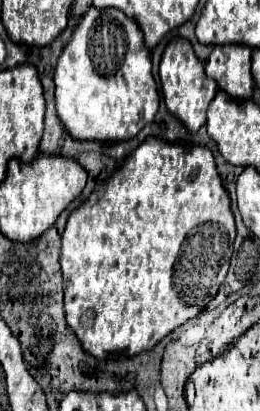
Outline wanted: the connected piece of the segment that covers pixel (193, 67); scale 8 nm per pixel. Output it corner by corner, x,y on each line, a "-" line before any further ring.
175,37
165,47
165,53
161,57
159,77
161,77
161,89
163,89
163,97
165,97
167,109
177,119
181,119
187,125
189,131
193,131
193,133
199,131
207,121
207,107
209,107
211,99
217,93
217,83
205,75
205,67
195,57
193,47
191,47
191,43
187,39

